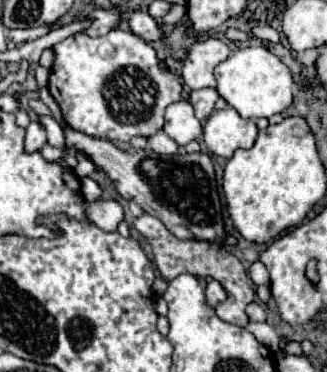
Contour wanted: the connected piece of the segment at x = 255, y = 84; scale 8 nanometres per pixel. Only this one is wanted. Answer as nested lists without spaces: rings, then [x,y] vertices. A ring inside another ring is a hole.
[[[267,47],[237,49],[227,61],[215,67],[217,93],[241,115],[241,117],[271,117],[283,113],[293,103],[293,75],[291,69],[279,61]]]

